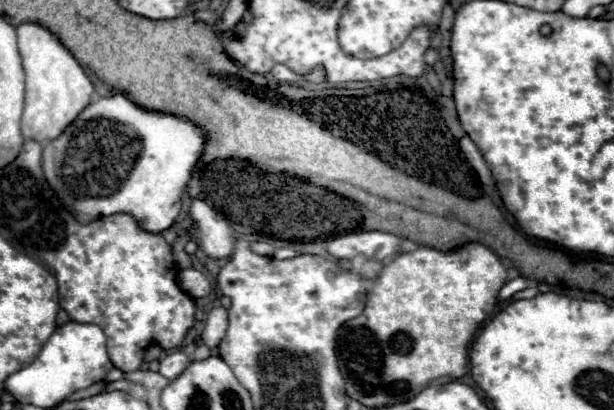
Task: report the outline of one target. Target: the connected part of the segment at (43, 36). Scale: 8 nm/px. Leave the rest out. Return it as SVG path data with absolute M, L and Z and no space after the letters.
M24 22L16 28L18 48L26 72L26 98L22 112L22 134L28 140L54 140L92 102L94 86L72 52L38 22Z

